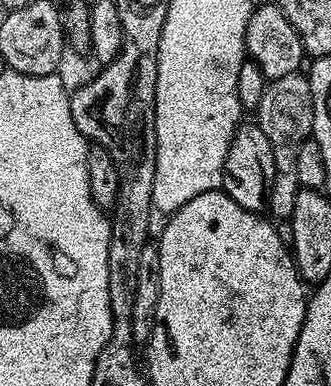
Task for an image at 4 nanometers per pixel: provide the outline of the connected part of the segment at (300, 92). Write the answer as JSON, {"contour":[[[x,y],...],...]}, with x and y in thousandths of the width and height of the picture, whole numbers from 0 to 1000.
{"contour":[[[867,189],[867,199],[822,207],[810,223],[776,267],[770,316],[795,334],[795,345],[807,345],[807,365],[819,365],[819,396],[831,396],[831,459],[813,503],[810,544],[828,547],[849,573],[861,573],[885,554],[891,510],[912,492],[891,448],[891,427],[903,427],[897,381],[946,347],[946,254],[934,197],[921,189]]]}

